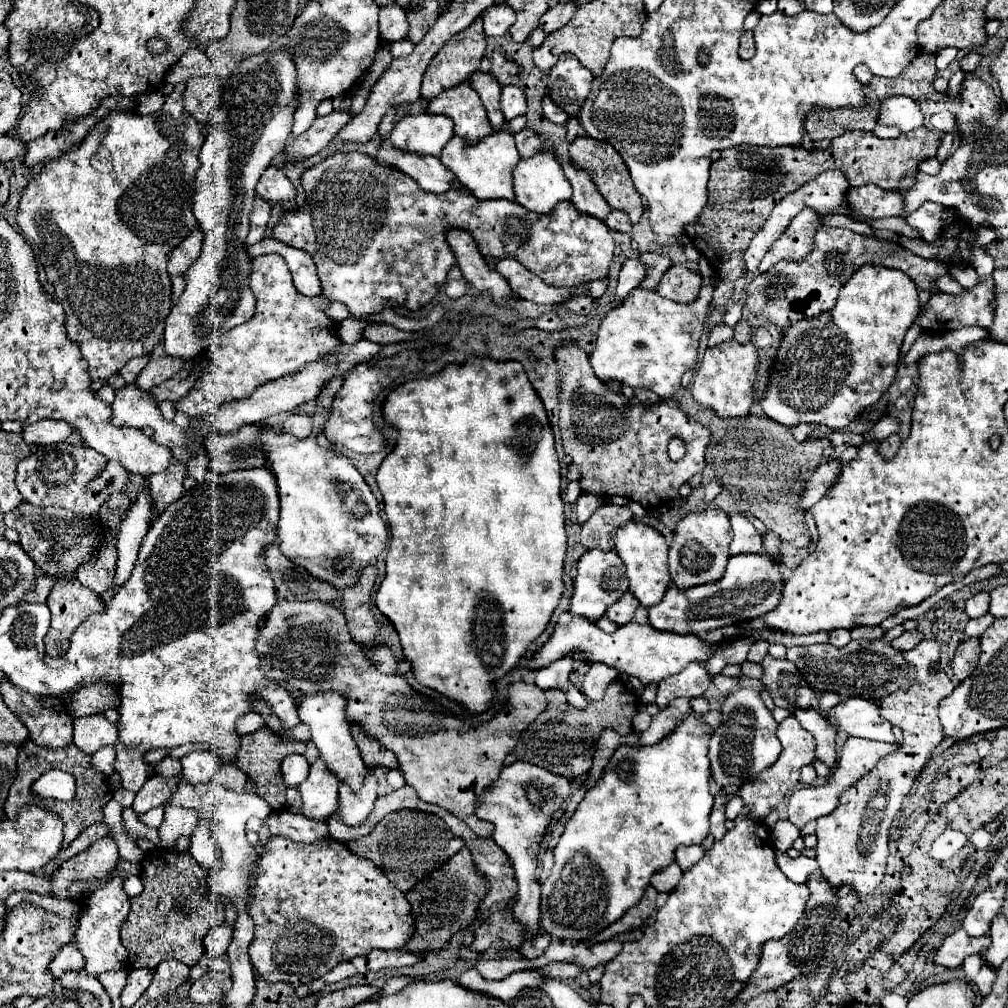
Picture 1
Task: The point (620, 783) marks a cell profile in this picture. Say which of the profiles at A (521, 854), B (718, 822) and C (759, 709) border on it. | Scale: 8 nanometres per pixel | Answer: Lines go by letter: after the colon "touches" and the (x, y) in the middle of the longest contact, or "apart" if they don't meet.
A: touches (539, 909)
B: touches (709, 815)
C: touches (708, 755)

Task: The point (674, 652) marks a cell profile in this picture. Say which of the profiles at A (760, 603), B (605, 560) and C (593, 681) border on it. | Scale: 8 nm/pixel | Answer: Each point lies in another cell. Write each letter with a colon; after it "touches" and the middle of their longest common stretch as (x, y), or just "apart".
A: touches (670, 631)
B: touches (581, 616)
C: touches (605, 664)

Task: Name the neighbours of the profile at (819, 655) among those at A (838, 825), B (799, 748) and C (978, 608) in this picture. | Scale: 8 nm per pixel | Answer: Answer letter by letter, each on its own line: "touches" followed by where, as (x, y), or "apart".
A: touches (910, 685)
B: apart
C: apart

